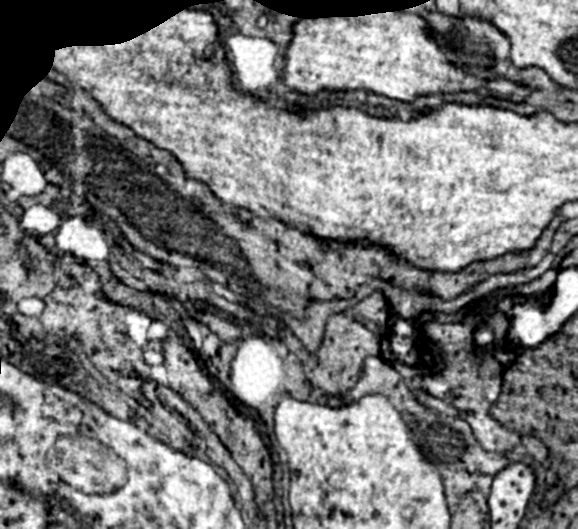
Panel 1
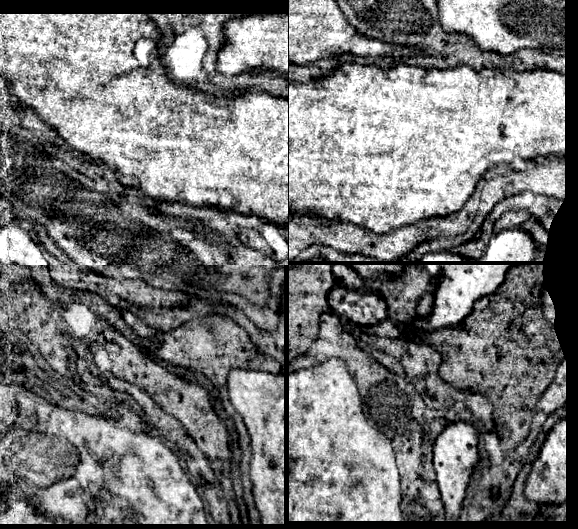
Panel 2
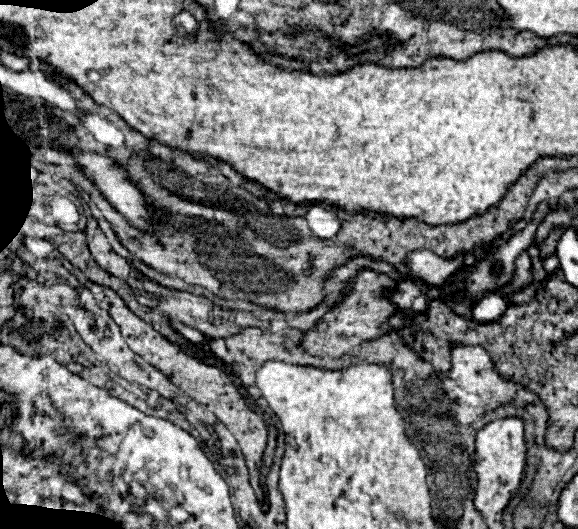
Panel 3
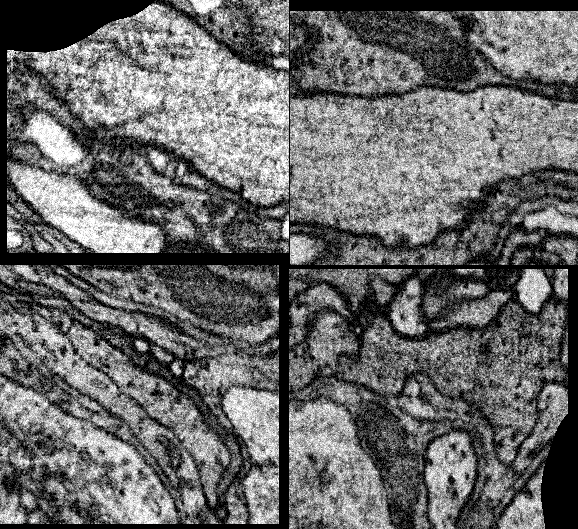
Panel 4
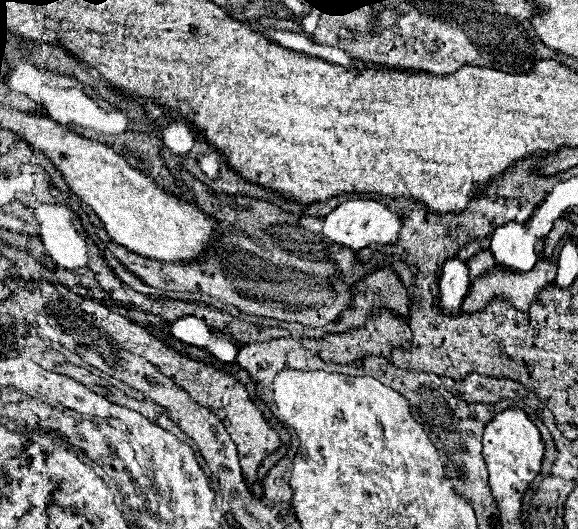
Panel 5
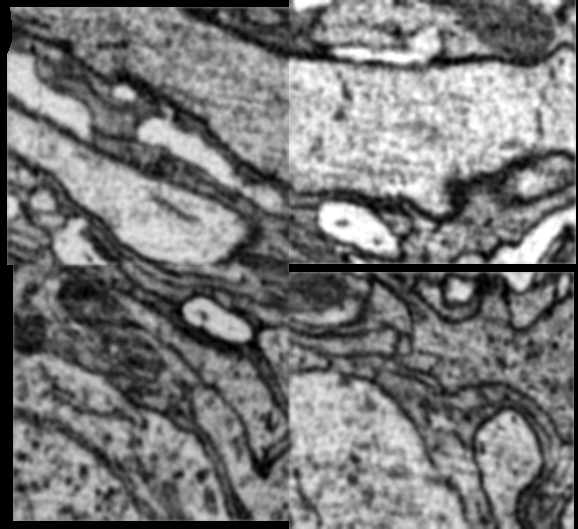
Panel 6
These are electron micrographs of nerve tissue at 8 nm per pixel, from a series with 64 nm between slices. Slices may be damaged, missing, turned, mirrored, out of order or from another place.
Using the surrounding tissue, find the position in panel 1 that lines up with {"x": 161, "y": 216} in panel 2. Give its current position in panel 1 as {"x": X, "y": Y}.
{"x": 224, "y": 209}

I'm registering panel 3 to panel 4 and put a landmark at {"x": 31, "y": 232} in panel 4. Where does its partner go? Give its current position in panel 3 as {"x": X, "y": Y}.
{"x": 84, "y": 209}

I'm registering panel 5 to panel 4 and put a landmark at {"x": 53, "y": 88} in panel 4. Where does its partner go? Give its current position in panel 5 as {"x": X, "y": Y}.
{"x": 85, "y": 69}

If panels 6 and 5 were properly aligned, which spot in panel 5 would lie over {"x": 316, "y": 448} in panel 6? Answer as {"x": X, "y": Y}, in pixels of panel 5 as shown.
{"x": 330, "y": 443}

